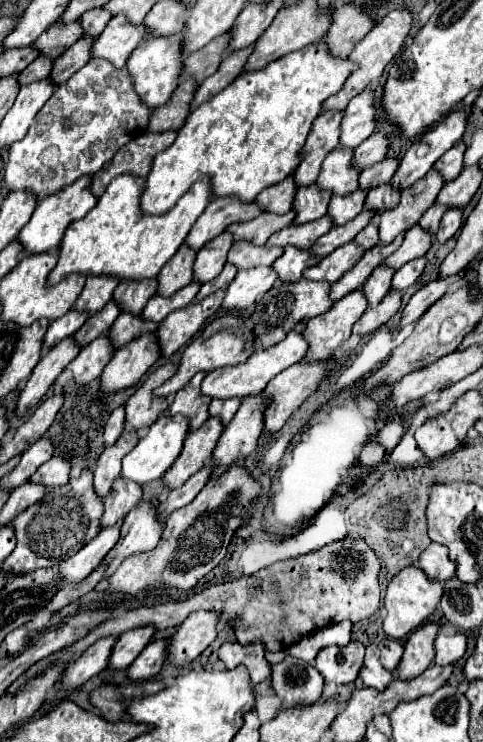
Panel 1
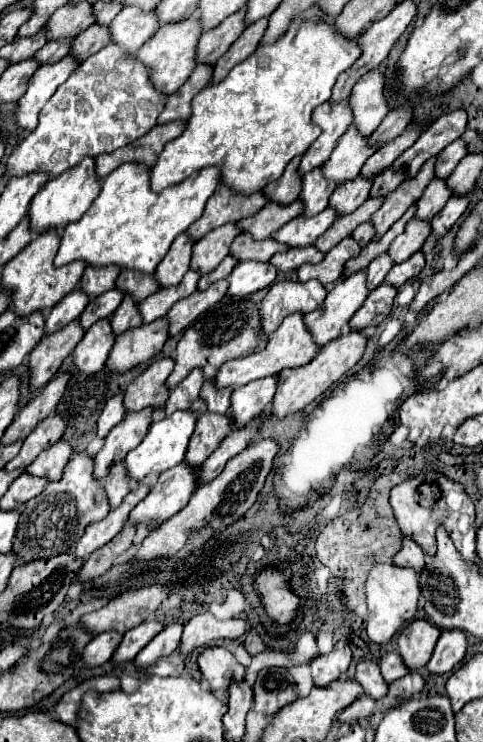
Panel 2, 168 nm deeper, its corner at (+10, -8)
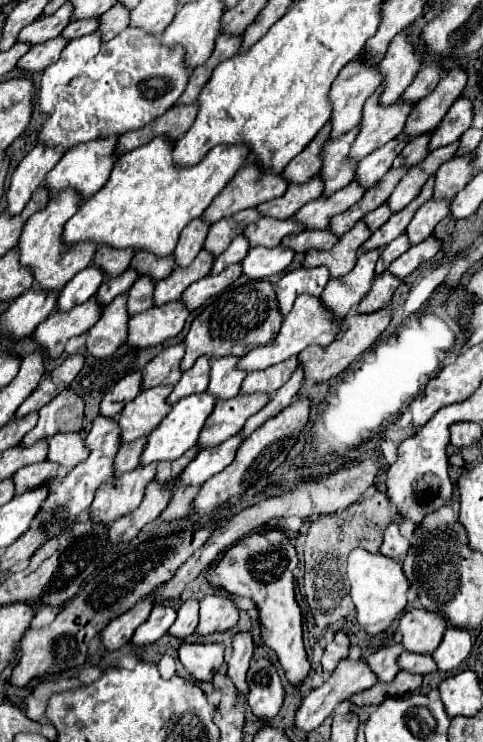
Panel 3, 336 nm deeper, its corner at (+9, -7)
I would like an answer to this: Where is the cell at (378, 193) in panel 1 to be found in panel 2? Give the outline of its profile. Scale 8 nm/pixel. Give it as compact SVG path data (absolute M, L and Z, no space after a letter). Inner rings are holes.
M387 167L385 171L381 171L373 179L371 195L389 195L391 191L395 191L401 185L403 179L405 179L405 175L401 175L401 171L395 171L393 167Z

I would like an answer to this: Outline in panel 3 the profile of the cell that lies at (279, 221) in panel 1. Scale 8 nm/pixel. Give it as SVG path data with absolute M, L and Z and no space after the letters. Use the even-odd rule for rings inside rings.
M314 176L306 186L288 186L286 194L280 198L274 198L270 202L260 204L256 210L262 216L276 218L276 220L288 220L292 218L304 204L316 200L322 196L322 182L318 182L318 176Z

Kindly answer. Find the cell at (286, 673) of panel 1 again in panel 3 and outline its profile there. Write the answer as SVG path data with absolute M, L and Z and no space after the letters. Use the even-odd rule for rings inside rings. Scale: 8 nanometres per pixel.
M258 658L248 670L248 682L250 682L248 706L252 708L252 714L264 720L272 720L282 708L286 694L278 670L270 660Z

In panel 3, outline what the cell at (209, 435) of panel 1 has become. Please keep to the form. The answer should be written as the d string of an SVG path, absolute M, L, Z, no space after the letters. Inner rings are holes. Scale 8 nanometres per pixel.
M238 394L236 398L230 398L226 402L216 402L214 412L208 416L196 446L214 448L226 442L230 436L238 434L240 426L252 414L256 414L268 400L270 396L266 394L250 394L250 396Z

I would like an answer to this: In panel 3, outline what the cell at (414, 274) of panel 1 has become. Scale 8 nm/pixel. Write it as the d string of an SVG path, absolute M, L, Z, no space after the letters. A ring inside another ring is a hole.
M430 236L426 238L424 242L420 242L418 246L412 246L408 252L404 252L400 258L396 258L390 266L388 266L388 272L394 274L396 278L406 278L410 276L418 266L422 266L424 262L428 262L436 252L440 250L440 242Z

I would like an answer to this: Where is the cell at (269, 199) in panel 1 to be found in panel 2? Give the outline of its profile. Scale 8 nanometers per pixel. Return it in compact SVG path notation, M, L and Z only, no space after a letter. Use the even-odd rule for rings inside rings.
M301 155L297 159L293 159L293 163L289 163L289 167L281 175L281 179L277 179L277 181L269 183L269 187L265 187L263 193L269 195L271 201L289 205L297 199L297 195L301 193L301 175L297 171L299 163L301 163Z

